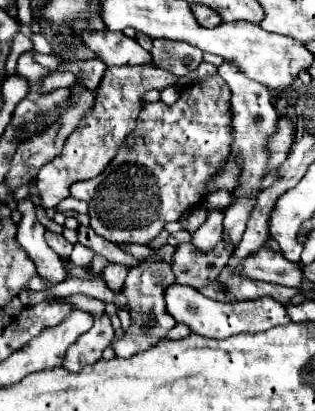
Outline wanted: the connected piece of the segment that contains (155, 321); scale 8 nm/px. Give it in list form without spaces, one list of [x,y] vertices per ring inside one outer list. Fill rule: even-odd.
[[[146,262],[146,264],[140,264],[140,266],[128,270],[122,292],[128,300],[132,324],[124,332],[122,338],[112,340],[112,348],[114,348],[116,356],[128,358],[136,352],[142,352],[142,350],[148,350],[148,348],[156,346],[168,334],[168,330],[176,324],[176,320],[168,314],[168,310],[164,306],[164,290],[172,284],[174,284],[174,274],[172,274],[172,268],[166,262]],[[116,348],[120,350],[120,354],[118,354]]]

